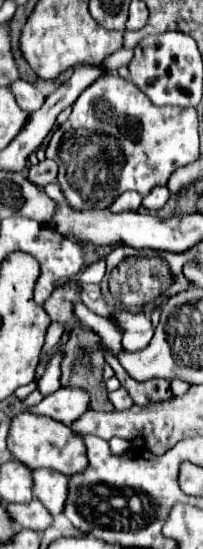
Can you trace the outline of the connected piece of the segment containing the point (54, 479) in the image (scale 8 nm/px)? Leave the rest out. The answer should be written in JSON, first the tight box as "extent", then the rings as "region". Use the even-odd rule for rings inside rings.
{"extent":[33,470,69,514],"region":[[[33,470],[33,490],[35,496],[43,502],[43,506],[53,514],[61,514],[67,500],[67,484],[69,476],[57,474],[55,470]]]}

